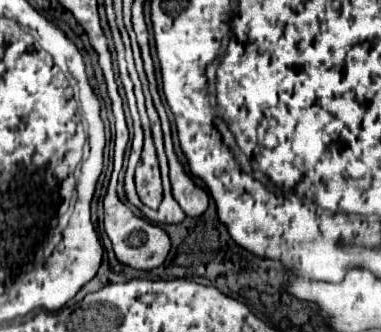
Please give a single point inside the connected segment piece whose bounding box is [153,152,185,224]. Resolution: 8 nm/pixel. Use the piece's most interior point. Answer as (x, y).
(169, 212)

